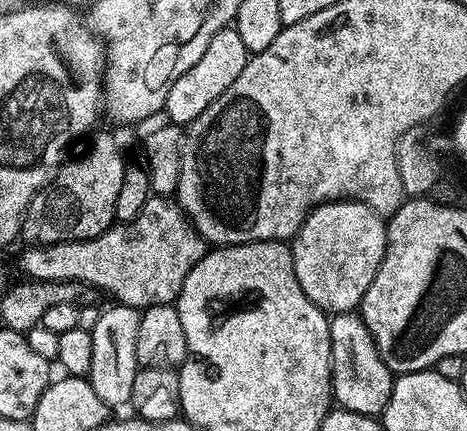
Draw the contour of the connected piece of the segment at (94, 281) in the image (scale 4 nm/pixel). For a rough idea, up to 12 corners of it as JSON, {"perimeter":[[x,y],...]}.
{"perimeter":[[152,194],[130,224],[24,249],[26,279],[175,304],[209,245]]}

